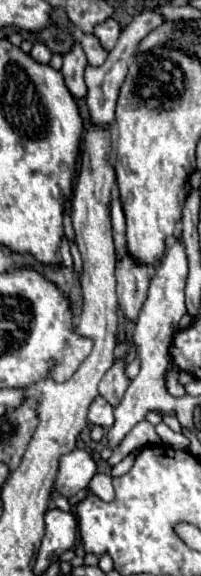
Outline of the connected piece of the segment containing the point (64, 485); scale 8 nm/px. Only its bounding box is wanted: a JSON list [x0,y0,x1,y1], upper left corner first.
[54,448,96,498]

